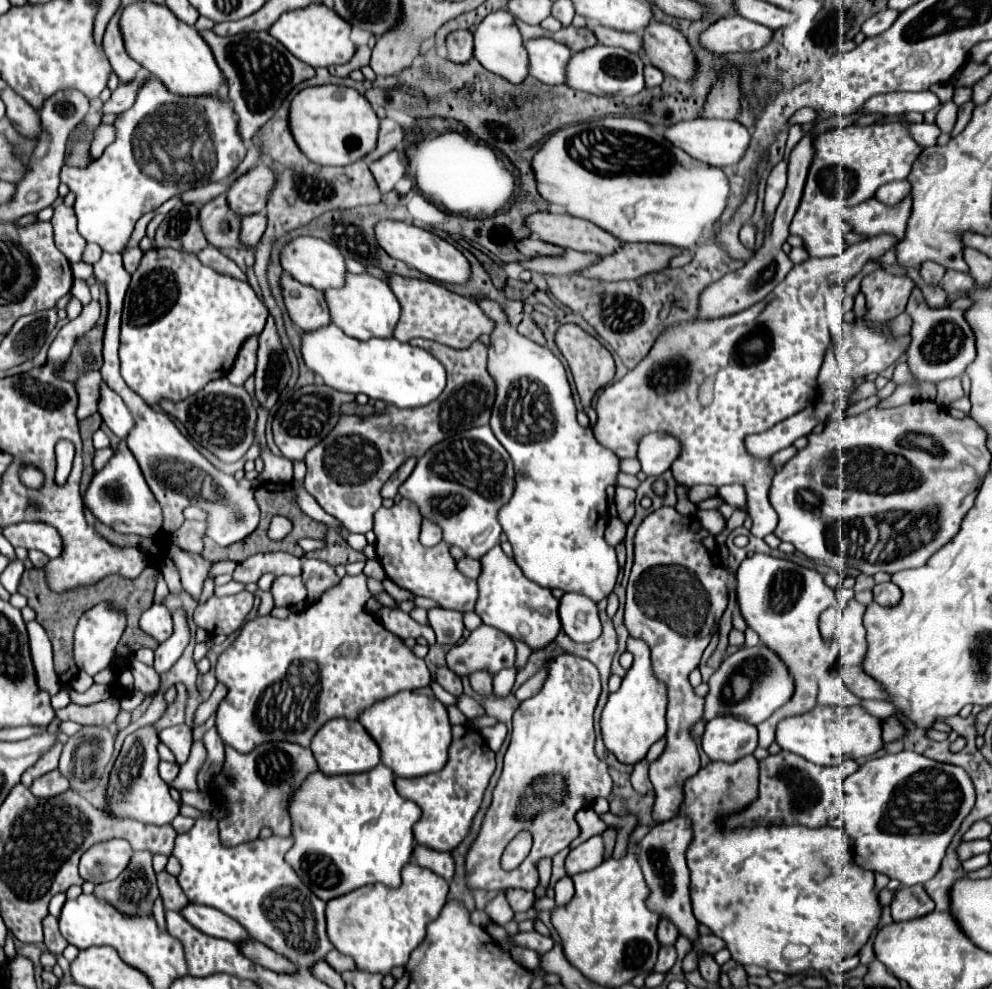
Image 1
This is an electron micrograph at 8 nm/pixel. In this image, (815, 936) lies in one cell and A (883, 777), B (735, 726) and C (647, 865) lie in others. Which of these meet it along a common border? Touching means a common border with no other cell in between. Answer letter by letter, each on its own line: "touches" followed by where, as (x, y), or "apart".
A: touches (851, 857)
B: touches (733, 761)
C: touches (688, 866)

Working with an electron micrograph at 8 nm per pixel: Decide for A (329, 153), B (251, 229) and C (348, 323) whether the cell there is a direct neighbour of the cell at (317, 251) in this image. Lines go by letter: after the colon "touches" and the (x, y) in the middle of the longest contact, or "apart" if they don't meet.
A: apart
B: apart
C: touches (337, 287)

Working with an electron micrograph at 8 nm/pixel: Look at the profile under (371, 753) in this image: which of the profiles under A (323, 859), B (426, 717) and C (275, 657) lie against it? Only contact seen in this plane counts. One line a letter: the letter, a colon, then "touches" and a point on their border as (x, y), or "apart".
A: touches (347, 774)
B: touches (372, 739)
C: touches (327, 721)

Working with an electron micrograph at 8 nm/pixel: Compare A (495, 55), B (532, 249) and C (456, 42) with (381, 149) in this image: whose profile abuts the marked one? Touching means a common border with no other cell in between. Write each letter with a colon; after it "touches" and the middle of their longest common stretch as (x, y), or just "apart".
A: apart
B: apart
C: apart

